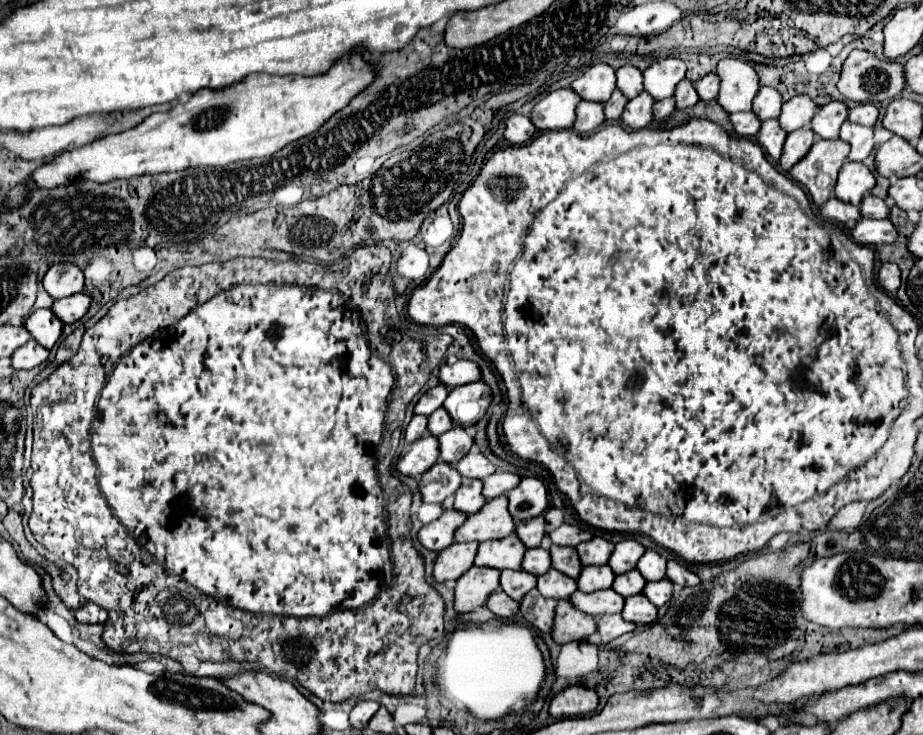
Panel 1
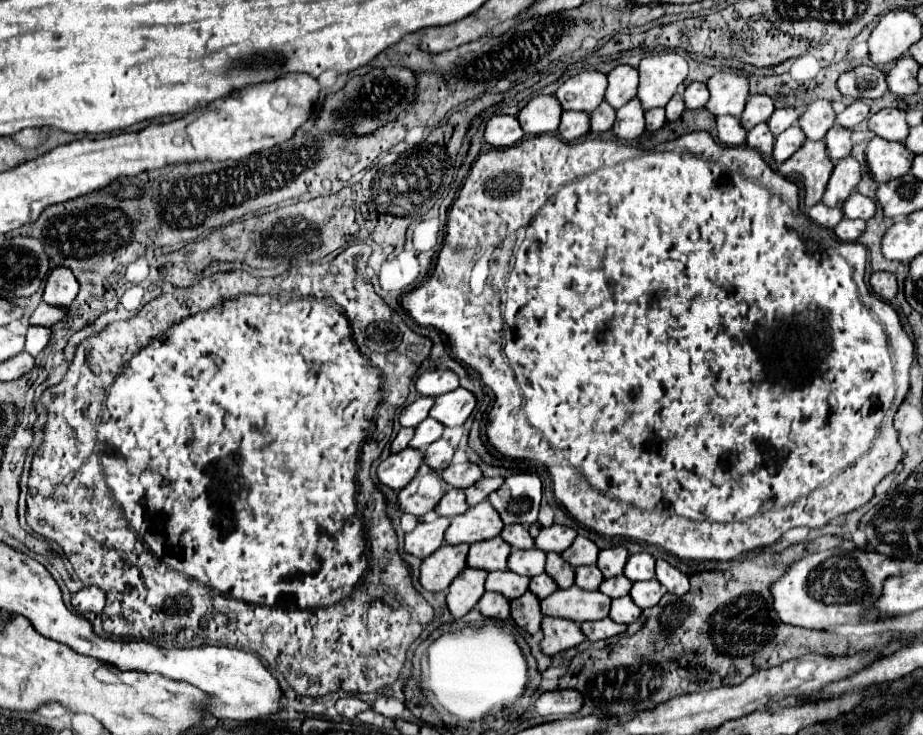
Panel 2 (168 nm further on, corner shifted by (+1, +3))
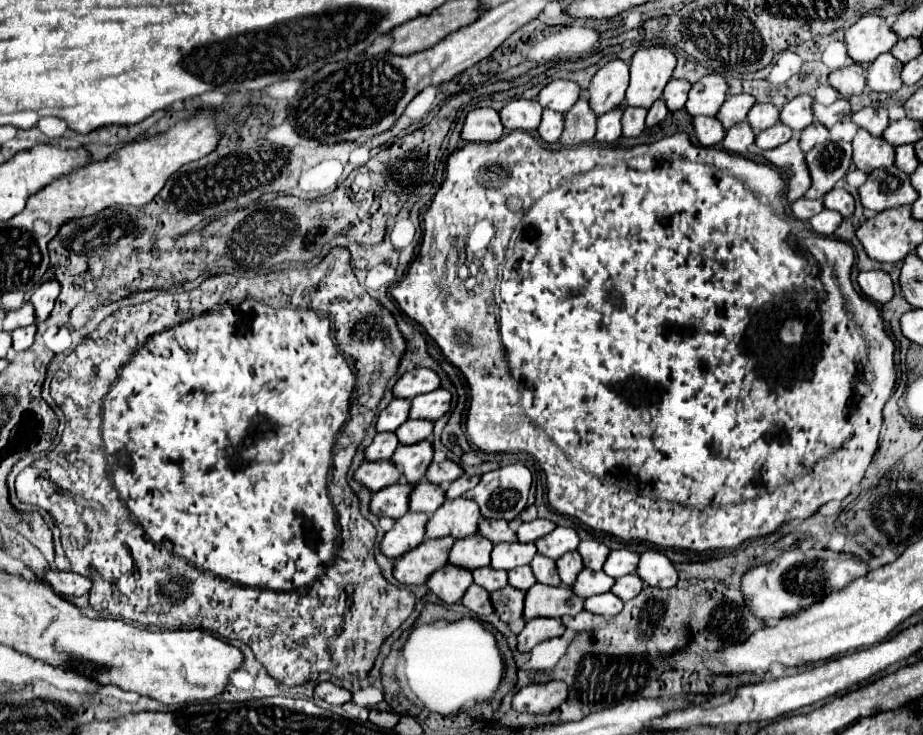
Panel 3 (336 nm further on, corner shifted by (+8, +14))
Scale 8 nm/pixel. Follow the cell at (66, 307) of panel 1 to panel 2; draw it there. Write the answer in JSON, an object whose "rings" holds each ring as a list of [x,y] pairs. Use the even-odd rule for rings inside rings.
{"rings":[[[45,301],[35,309],[35,313],[31,315],[29,323],[31,325],[45,325],[45,327],[53,327],[55,323],[61,323],[67,317],[69,309],[59,309],[59,305],[47,305]]]}

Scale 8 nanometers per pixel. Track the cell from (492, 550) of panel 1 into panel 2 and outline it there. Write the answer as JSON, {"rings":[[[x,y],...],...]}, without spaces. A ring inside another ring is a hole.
{"rings":[[[493,537],[471,545],[467,555],[467,565],[483,571],[505,571],[509,553],[511,547],[507,547],[507,543],[501,537]]]}

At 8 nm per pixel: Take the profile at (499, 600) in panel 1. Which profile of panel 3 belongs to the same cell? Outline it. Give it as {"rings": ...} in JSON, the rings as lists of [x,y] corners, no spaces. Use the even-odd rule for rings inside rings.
{"rings":[[[472,584],[472,586],[466,590],[466,594],[464,594],[464,598],[462,598],[462,604],[464,604],[470,612],[474,612],[474,614],[478,614],[478,616],[488,616],[488,614],[494,612],[492,602],[490,602],[490,594],[488,594],[486,590],[482,590],[480,586],[476,586],[476,584]]]}

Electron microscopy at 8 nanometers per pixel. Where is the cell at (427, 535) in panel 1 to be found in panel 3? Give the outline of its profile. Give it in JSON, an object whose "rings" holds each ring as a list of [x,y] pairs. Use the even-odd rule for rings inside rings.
{"rings":[[[408,512],[396,520],[394,528],[384,534],[380,542],[380,552],[388,558],[400,558],[404,552],[412,550],[424,540],[428,514]]]}

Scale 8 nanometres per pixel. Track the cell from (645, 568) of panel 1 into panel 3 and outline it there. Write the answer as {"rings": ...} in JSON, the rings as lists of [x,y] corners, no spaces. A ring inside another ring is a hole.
{"rings":[[[614,550],[608,554],[608,560],[604,562],[604,572],[612,578],[620,578],[626,574],[634,574],[638,566],[638,554],[630,550]]]}

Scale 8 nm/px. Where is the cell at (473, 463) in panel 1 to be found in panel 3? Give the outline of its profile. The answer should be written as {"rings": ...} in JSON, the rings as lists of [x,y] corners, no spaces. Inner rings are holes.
{"rings":[[[444,460],[444,462],[440,462],[440,464],[436,464],[436,462],[432,462],[430,466],[428,466],[428,472],[426,472],[426,480],[428,482],[432,482],[432,484],[436,484],[436,486],[448,486],[450,482],[454,482],[456,478],[460,478],[464,472],[462,472],[462,468],[456,464],[456,462],[452,462],[452,460]]]}

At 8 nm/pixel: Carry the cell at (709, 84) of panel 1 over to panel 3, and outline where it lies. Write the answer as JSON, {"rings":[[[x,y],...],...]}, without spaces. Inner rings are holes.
{"rings":[[[670,80],[668,86],[664,88],[664,94],[662,94],[666,108],[670,112],[684,108],[684,104],[688,100],[688,90],[690,90],[690,84],[686,80]]]}

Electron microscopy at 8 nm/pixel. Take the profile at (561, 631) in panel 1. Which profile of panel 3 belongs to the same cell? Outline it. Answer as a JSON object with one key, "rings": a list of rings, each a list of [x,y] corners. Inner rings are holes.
{"rings":[[[536,618],[536,620],[528,620],[524,630],[518,634],[518,652],[530,652],[536,644],[562,636],[564,634],[564,626],[560,620],[556,618]]]}

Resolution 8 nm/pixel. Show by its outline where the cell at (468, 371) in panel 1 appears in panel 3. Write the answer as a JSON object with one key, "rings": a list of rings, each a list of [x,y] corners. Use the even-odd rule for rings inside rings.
{"rings":[[[414,368],[410,372],[406,372],[392,388],[394,398],[404,398],[404,400],[412,400],[418,394],[426,394],[430,390],[440,388],[440,378],[436,372],[432,372],[430,368]]]}

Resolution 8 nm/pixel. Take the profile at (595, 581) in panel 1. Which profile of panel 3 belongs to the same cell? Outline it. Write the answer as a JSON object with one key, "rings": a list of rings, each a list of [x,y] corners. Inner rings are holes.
{"rings":[[[570,552],[564,554],[562,558],[556,560],[556,568],[558,568],[558,576],[562,580],[564,586],[572,586],[572,582],[576,580],[576,574],[584,568],[582,566],[582,558],[578,552]]]}

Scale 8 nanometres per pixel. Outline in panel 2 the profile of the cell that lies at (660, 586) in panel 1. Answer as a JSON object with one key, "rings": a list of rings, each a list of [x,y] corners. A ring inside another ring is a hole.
{"rings":[[[651,579],[651,581],[635,583],[629,595],[631,595],[631,599],[635,601],[635,605],[639,605],[641,609],[647,609],[647,607],[655,607],[655,605],[661,601],[663,591],[661,591],[659,581]]]}

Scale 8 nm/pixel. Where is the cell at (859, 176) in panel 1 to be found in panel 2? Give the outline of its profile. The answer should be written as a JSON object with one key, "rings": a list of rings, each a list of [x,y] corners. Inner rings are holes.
{"rings":[[[851,155],[845,159],[839,159],[835,163],[829,185],[825,189],[823,203],[829,207],[841,207],[859,181],[861,181],[861,169],[859,169],[857,159],[853,159]]]}

